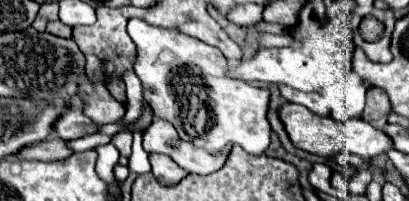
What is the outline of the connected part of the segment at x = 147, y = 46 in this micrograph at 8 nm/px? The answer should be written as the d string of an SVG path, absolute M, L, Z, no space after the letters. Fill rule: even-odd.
M140 18L128 20L128 34L136 44L134 72L142 80L144 100L152 106L154 116L170 122L182 140L192 142L194 146L206 148L208 152L218 152L226 144L238 144L250 154L264 154L270 144L270 124L266 120L268 112L268 90L250 86L242 80L228 78L228 62L214 46L208 46L192 36L186 36L172 28L158 28Z

